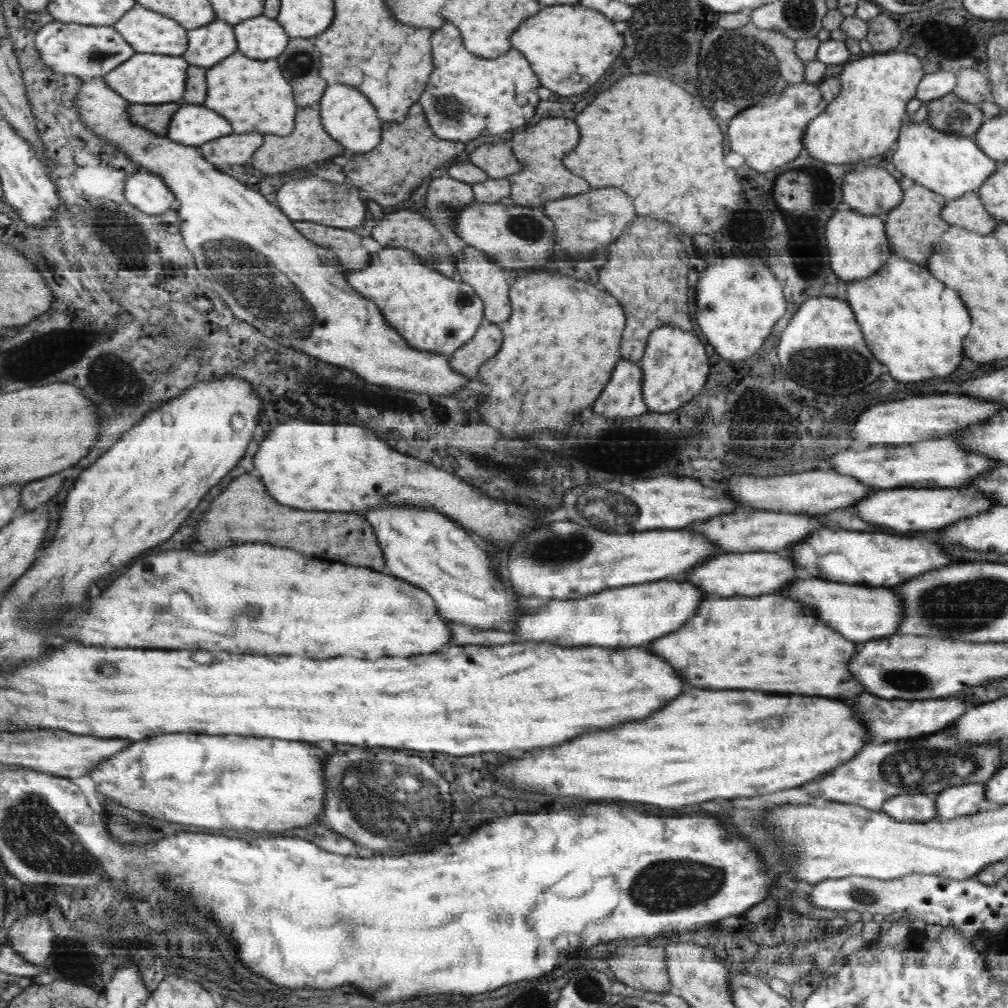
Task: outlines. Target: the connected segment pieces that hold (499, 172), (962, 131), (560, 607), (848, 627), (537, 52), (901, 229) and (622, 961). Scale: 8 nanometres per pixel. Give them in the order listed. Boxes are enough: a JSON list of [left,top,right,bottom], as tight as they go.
[[469,143,523,178],[925,92,982,137],[512,580,704,648],[779,575,903,643],[512,6,624,96],[884,182,951,264],[608,944,672,992]]

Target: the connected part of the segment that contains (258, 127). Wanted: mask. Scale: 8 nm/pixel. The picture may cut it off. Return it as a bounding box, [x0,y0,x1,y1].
[207,51,296,135]

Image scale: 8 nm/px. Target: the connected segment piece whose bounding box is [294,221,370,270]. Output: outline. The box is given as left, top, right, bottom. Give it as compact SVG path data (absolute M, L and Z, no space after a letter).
M295 221L294 225L308 240L336 252L344 270L362 270L370 264L368 250L360 244L360 236L352 229L334 228L314 221Z

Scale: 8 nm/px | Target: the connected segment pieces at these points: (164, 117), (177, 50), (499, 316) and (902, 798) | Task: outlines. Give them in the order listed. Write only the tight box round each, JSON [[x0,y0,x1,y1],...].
[[129,101,183,136],[115,3,191,56],[456,246,510,326],[881,792,938,821]]

